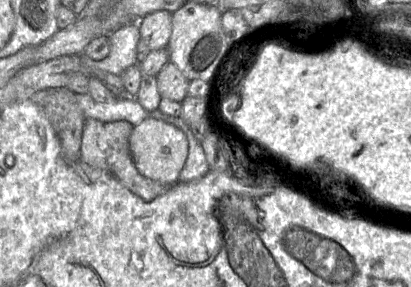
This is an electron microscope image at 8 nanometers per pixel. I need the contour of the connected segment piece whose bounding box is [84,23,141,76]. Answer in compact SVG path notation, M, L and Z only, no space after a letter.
M138 23L128 24L110 34L111 50L103 60L84 58L84 64L115 75L138 64L136 47L141 39Z

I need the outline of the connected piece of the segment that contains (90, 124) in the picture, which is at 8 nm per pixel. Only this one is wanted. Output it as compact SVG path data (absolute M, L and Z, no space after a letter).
M85 119L80 161L91 167L108 172L133 194L146 202L150 202L162 195L168 186L172 185L162 185L138 172L129 148L129 139L133 128L134 126L131 123L124 120L102 122L95 119Z

